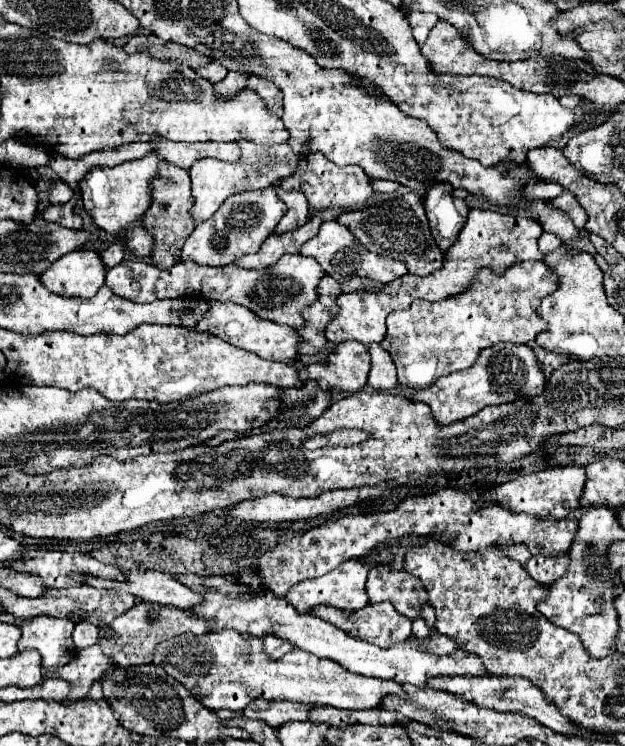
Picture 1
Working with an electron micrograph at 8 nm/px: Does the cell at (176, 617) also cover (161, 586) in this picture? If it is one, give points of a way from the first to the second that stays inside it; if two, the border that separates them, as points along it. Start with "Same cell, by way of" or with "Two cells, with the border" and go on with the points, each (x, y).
Two cells, with the border (138, 601), (148, 601), (153, 603), (162, 603), (163, 605), (172, 605), (176, 606), (176, 608), (182, 608), (182, 610), (190, 609)

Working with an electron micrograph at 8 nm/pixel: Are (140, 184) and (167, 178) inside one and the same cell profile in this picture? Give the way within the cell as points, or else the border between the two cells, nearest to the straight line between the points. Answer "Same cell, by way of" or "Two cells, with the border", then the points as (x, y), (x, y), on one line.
Two cells, with the border (151, 258), (153, 236), (146, 227), (142, 226), (142, 221), (143, 215), (148, 211), (152, 203), (152, 182), (156, 179), (161, 160)

